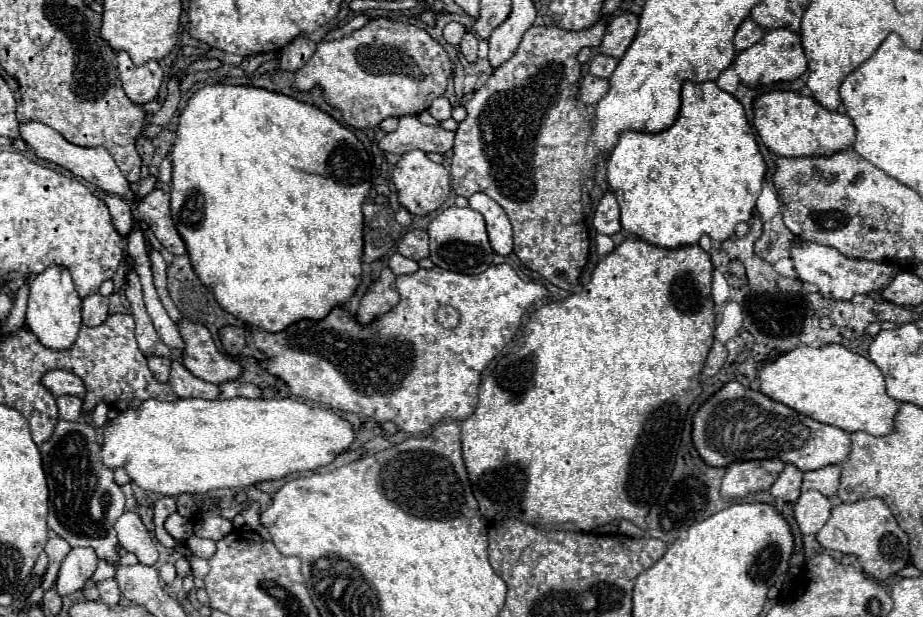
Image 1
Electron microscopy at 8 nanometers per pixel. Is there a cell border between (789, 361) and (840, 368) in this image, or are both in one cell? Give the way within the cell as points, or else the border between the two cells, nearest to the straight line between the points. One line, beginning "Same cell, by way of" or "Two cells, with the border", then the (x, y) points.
Same cell, by way of (815, 366)

